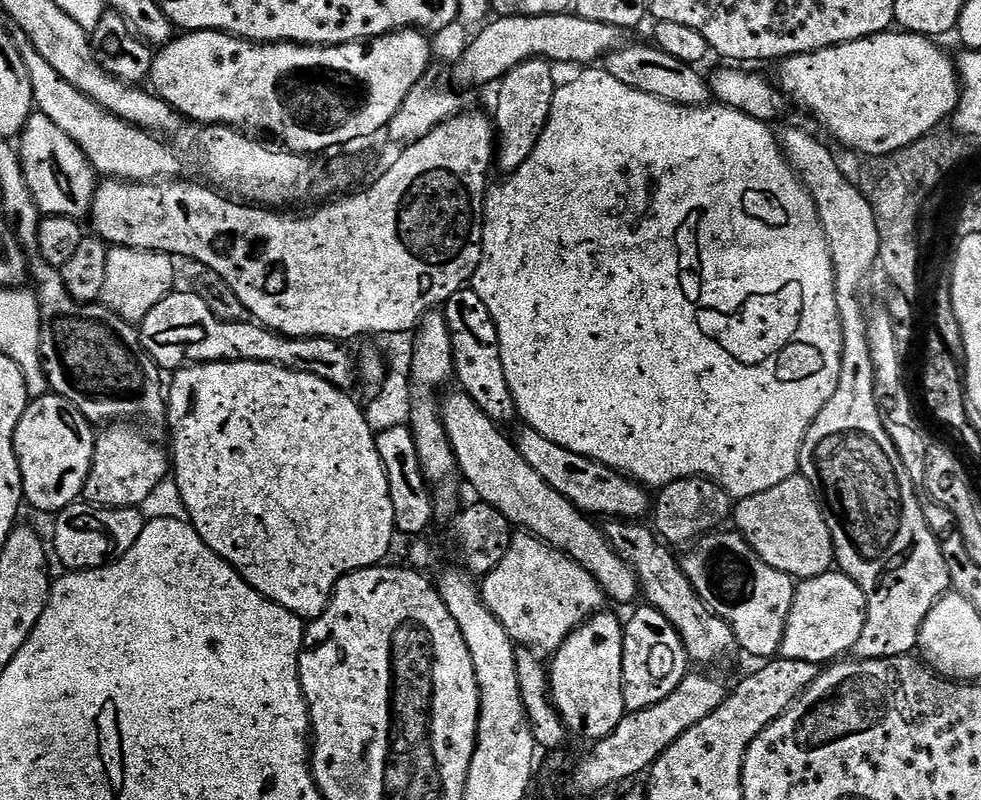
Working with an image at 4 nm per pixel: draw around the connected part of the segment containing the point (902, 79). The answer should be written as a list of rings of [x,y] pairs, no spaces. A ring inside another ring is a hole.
[[[889,30],[879,32],[876,36],[867,36],[861,40],[854,42],[846,42],[838,46],[830,46],[826,50],[818,50],[817,52],[807,52],[806,54],[798,54],[790,56],[786,60],[779,61],[780,80],[779,87],[782,89],[785,97],[789,101],[792,100],[800,108],[805,108],[834,139],[840,144],[845,144],[848,148],[853,148],[856,152],[865,152],[865,157],[875,158],[878,156],[889,156],[891,152],[902,150],[906,146],[910,146],[914,142],[918,142],[923,136],[935,133],[936,128],[944,119],[951,117],[956,111],[956,107],[960,104],[960,73],[958,64],[955,59],[952,60],[939,48],[935,39],[918,36],[914,32],[905,32],[903,30]]]

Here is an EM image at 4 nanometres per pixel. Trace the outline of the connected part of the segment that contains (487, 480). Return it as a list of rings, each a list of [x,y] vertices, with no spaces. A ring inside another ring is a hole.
[[[463,390],[455,391],[450,393],[444,401],[442,399],[439,401],[438,411],[440,420],[444,423],[450,446],[454,450],[456,466],[463,483],[467,487],[469,484],[480,495],[477,497],[483,503],[489,504],[491,508],[502,513],[517,529],[531,532],[533,536],[543,540],[544,543],[556,549],[557,552],[562,552],[574,562],[578,562],[578,566],[585,568],[598,581],[601,590],[604,591],[604,595],[609,601],[617,600],[620,604],[630,603],[635,596],[638,596],[636,575],[633,574],[632,569],[625,564],[622,558],[618,558],[618,554],[610,546],[608,539],[604,537],[603,531],[599,527],[595,528],[591,524],[593,521],[585,513],[581,512],[579,508],[575,508],[562,494],[558,494],[558,490],[554,490],[546,482],[542,482],[542,478],[538,478],[538,474],[534,474],[534,470],[530,470],[526,458],[522,458],[522,454],[518,454],[515,443],[509,437],[507,440],[496,429],[499,428],[497,421],[491,420],[469,398],[467,392]]]

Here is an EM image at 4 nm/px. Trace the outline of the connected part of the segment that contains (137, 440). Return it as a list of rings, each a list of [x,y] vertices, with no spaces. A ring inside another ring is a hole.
[[[113,423],[103,433],[96,438],[96,453],[92,459],[92,469],[88,475],[88,480],[84,484],[83,499],[89,504],[96,505],[97,508],[134,508],[143,505],[143,500],[148,500],[152,496],[152,491],[164,480],[164,475],[170,472],[170,456],[154,444],[150,444],[142,435],[136,434],[133,427]]]

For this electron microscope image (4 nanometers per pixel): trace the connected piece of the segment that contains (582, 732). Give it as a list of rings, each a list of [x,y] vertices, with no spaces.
[[[608,610],[589,616],[579,628],[564,640],[564,645],[550,660],[548,682],[552,704],[564,723],[565,729],[587,742],[606,738],[622,722],[624,706],[624,679],[622,654],[624,653],[624,624]]]

